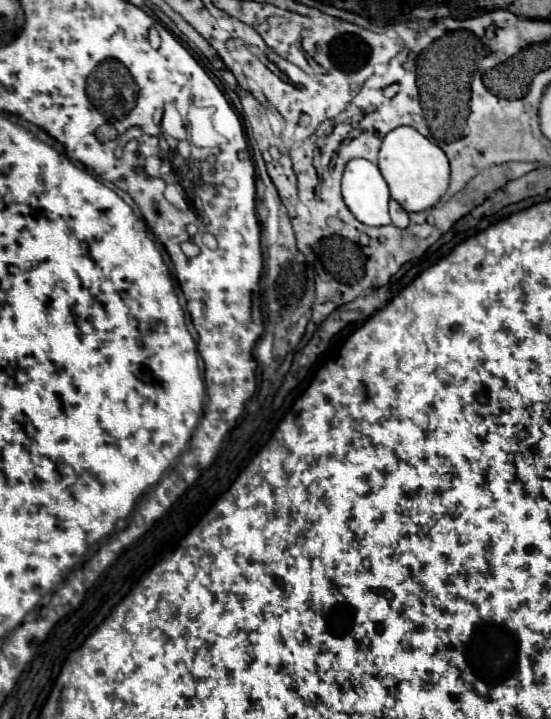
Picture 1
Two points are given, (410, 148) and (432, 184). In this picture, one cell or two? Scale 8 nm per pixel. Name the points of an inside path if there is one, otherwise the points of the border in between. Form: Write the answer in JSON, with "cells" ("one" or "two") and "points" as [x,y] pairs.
{"cells":"one","points":[[424,167]]}

